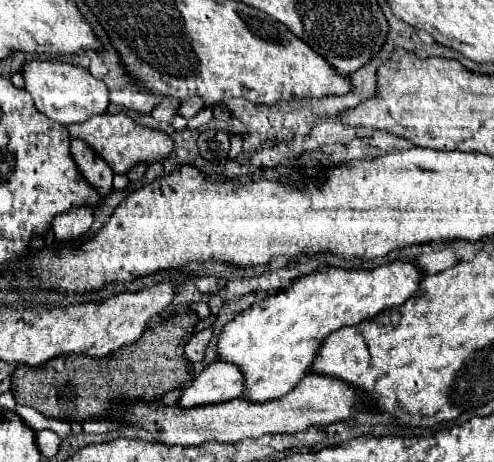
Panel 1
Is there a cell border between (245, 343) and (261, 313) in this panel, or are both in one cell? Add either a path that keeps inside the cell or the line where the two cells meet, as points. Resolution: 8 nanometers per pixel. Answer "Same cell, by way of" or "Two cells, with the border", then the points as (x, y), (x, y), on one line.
Same cell, by way of (244, 335)

